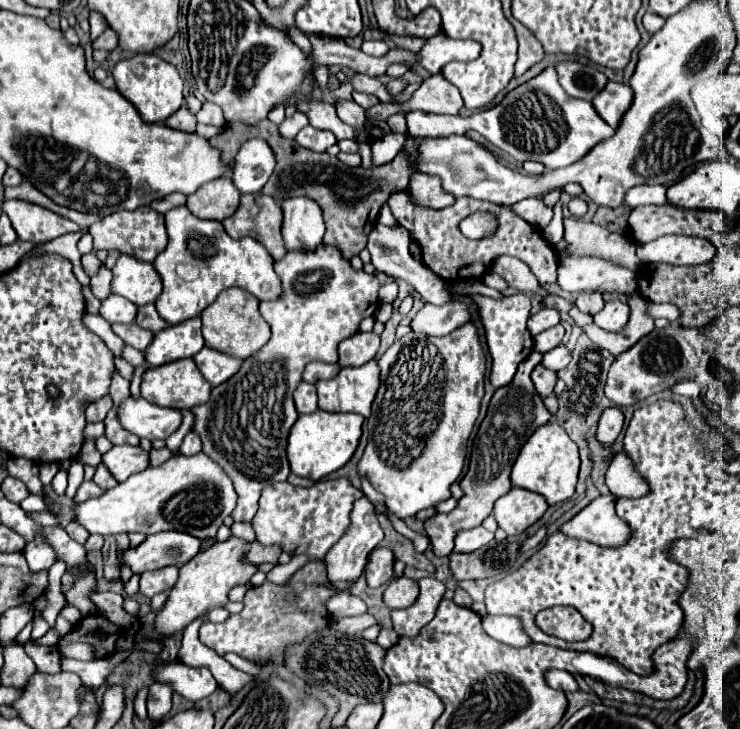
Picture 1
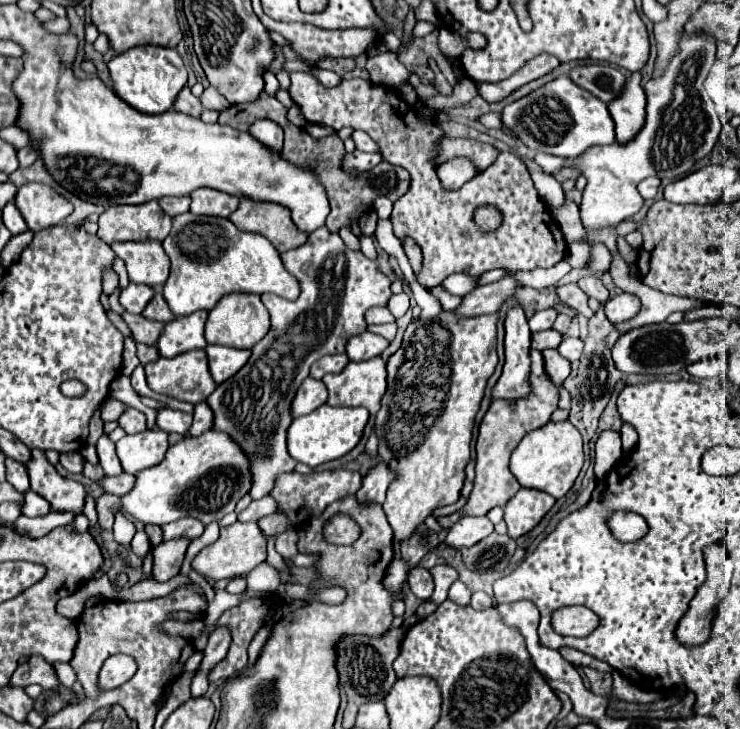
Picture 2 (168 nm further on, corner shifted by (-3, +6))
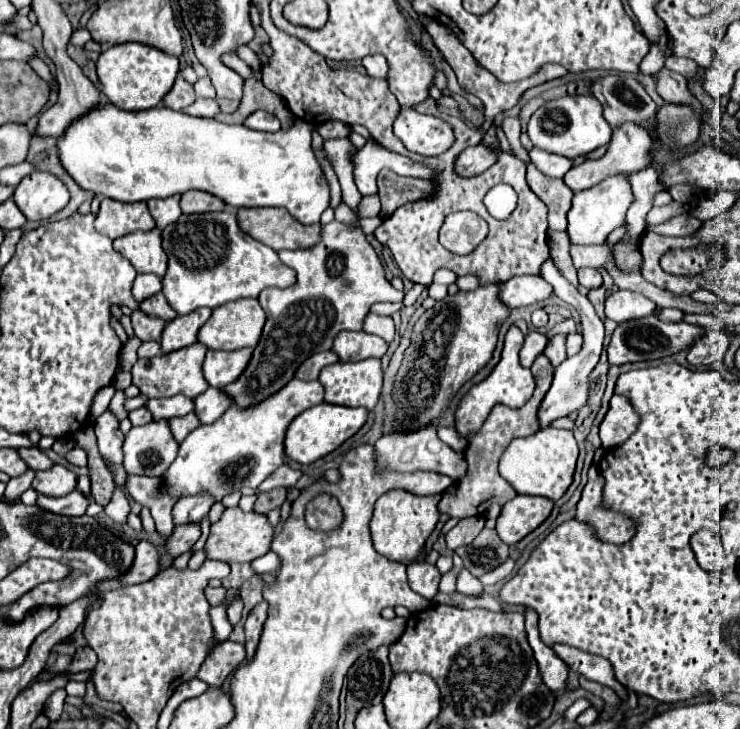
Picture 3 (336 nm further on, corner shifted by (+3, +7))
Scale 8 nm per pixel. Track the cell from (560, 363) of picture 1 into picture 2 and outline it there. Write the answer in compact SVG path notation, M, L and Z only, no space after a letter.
M565 337L565 339L561 341L561 345L557 347L557 351L559 351L565 359L569 359L569 361L573 363L573 361L579 359L579 355L581 355L581 351L583 351L583 341L581 341L581 339Z

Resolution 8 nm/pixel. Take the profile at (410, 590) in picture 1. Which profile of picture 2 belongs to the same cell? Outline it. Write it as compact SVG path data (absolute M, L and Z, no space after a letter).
M413 567L413 569L409 571L407 585L409 585L409 589L411 589L421 601L425 601L427 595L431 595L431 591L433 591L431 573L429 573L427 569L423 569L423 567Z

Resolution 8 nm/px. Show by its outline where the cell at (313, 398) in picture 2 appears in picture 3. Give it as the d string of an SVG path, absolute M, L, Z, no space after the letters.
M293 378L289 386L285 384L279 392L271 394L259 404L241 408L233 404L219 420L213 424L203 424L193 430L179 446L179 454L163 474L165 486L183 494L197 494L197 490L209 490L219 502L225 494L233 490L241 490L243 486L257 488L273 470L277 470L283 462L283 440L289 424L303 410L323 402L323 386L321 382L305 382Z

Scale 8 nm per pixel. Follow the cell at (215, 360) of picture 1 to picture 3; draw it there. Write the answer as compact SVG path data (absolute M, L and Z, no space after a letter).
M241 348L237 352L207 350L205 362L203 362L205 380L213 388L223 388L223 386L235 382L247 368L251 354L253 354L253 348Z

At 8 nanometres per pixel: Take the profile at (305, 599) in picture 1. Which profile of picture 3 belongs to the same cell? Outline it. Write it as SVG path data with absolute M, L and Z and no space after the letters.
M225 640L215 646L199 669L199 676L209 686L221 686L223 680L245 660L245 648L237 642Z

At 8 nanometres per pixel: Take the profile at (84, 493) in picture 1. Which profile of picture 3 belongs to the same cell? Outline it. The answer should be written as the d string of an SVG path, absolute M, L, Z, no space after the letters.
M129 476L125 482L127 492L131 494L133 500L141 502L143 506L147 506L155 518L157 524L157 532L159 534L171 534L175 524L173 524L173 506L177 502L177 498L171 498L165 492L163 486L163 478L149 478L149 476Z

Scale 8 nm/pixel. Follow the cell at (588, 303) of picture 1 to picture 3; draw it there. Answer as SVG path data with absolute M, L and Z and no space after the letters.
M579 268L577 270L577 276L579 276L579 284L583 284L585 288L597 288L603 284L601 280L601 274L597 268Z

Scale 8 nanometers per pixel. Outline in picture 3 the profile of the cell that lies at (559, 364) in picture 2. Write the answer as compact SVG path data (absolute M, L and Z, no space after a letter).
M555 334L555 336L551 336L549 338L549 344L547 344L547 348L545 348L545 352L543 352L549 360L551 360L551 364L553 366L559 366L559 362L563 362L565 360L565 334Z

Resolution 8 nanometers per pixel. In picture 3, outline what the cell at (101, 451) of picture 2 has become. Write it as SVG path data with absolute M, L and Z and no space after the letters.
M107 408L95 422L95 434L99 440L99 452L107 462L119 466L123 462L123 438L125 434L119 430L119 418Z

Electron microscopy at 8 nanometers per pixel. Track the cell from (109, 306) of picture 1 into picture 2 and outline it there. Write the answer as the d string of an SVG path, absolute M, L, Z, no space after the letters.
M129 283L121 295L119 295L119 303L121 307L127 311L127 313L135 313L139 315L145 305L149 303L149 299L153 297L155 291L151 291L151 287L143 287L143 285L135 285L135 283Z

